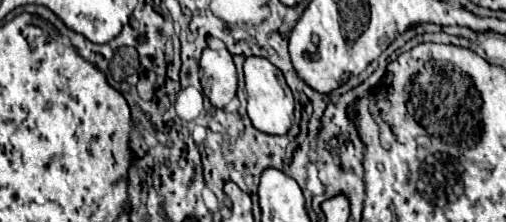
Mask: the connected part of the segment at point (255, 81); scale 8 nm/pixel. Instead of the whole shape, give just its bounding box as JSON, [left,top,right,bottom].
[245,57,293,135]

